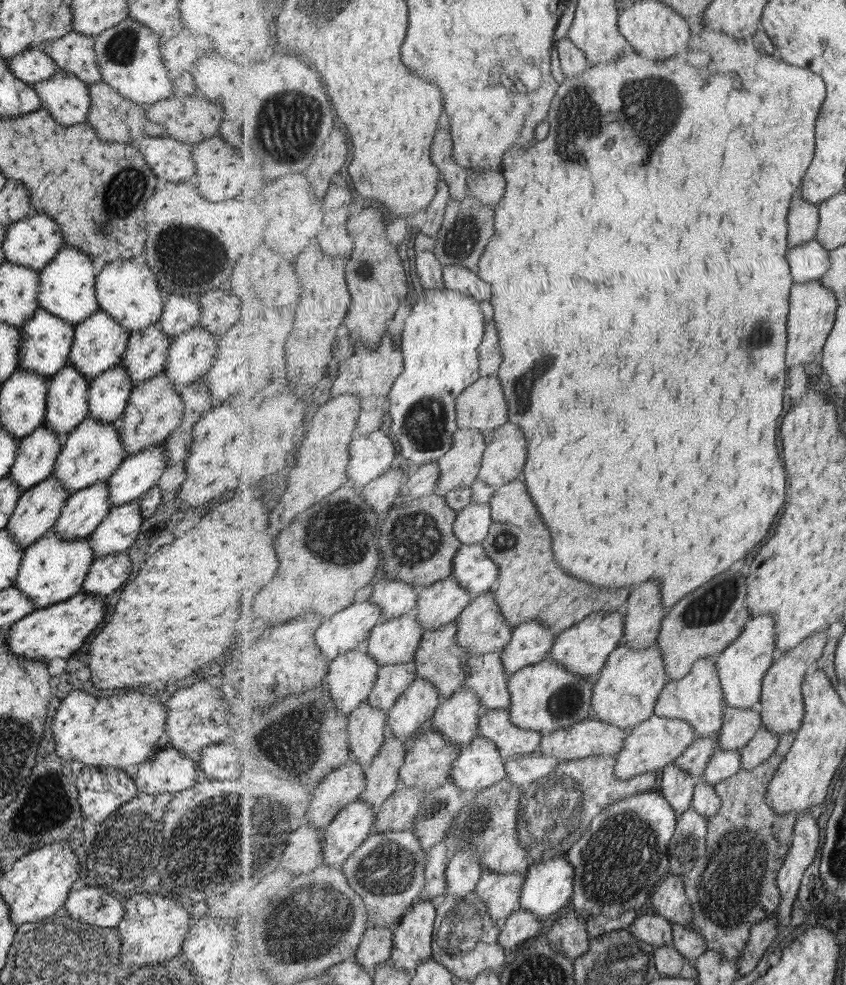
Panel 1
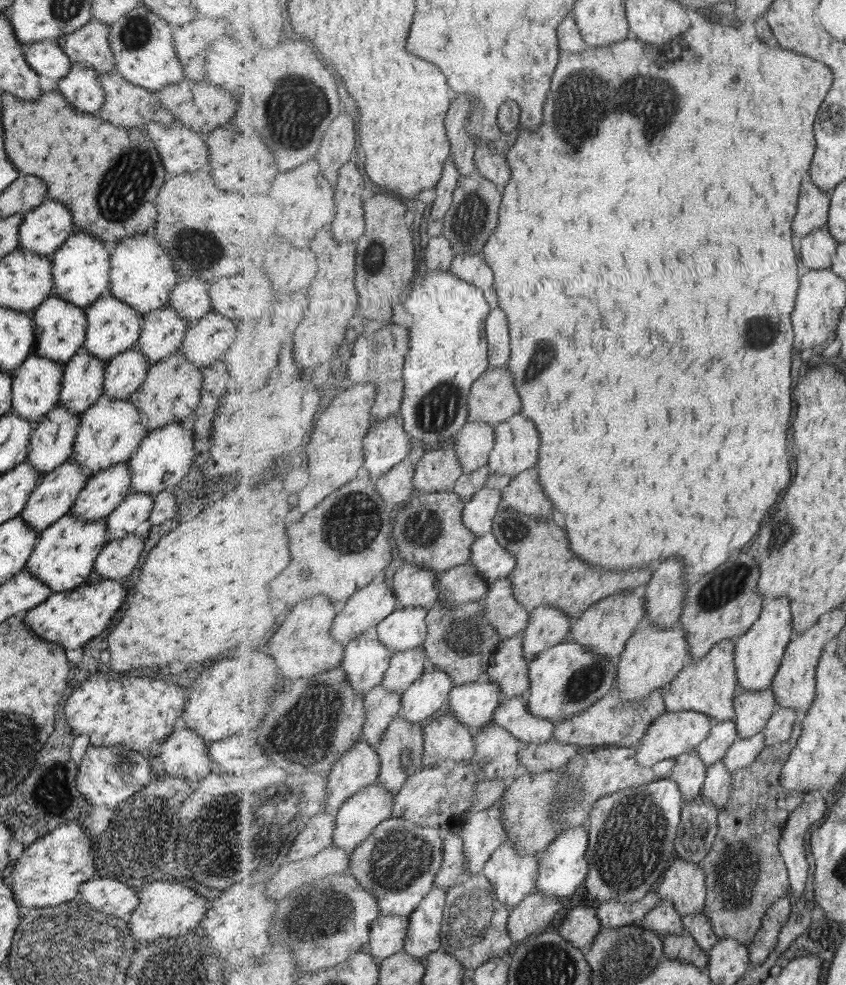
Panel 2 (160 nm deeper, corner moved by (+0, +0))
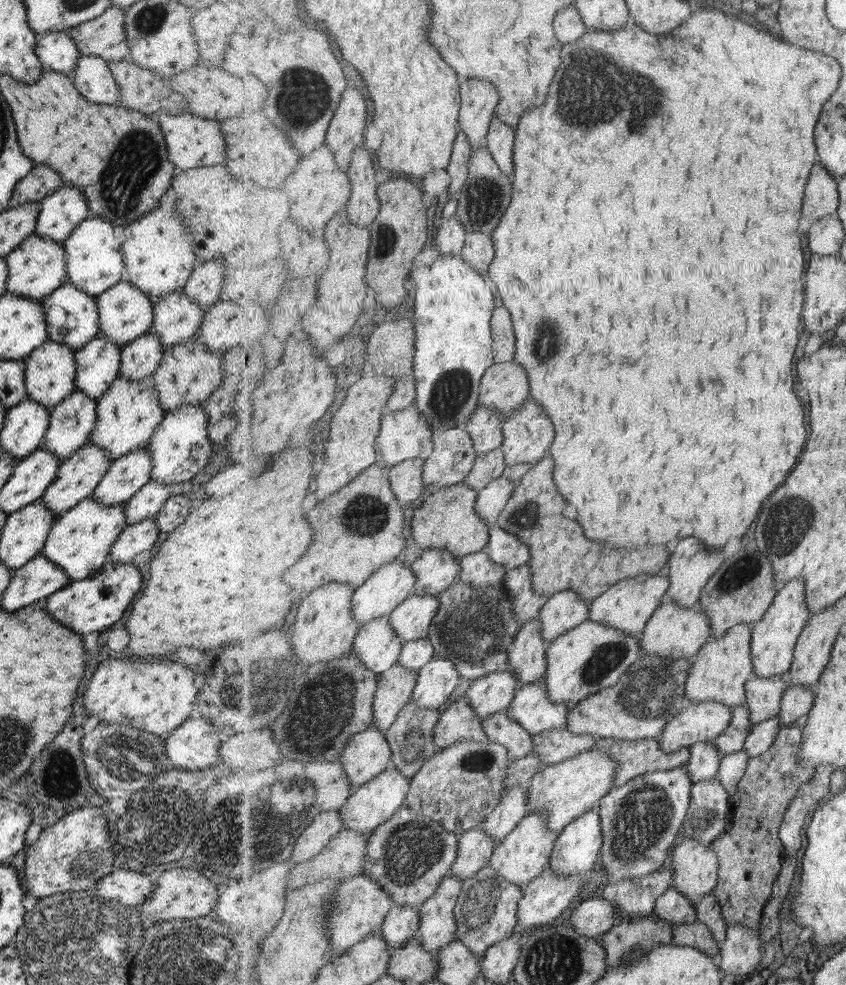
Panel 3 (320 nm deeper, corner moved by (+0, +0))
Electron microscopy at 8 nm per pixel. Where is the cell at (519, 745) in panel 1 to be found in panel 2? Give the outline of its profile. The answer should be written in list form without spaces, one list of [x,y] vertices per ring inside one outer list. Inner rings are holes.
[[[529,694],[505,698],[497,707],[493,722],[509,730],[523,746],[545,744],[555,738],[556,724],[534,715],[528,707]]]

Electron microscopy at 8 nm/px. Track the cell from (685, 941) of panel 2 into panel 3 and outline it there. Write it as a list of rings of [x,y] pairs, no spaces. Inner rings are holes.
[[[703,921],[685,923],[674,929],[674,944],[679,946],[692,946],[705,951],[713,958],[719,957],[720,943],[714,937],[712,930]]]

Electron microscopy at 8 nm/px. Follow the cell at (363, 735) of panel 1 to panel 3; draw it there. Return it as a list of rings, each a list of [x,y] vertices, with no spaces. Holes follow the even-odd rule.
[[[399,664],[381,674],[374,700],[375,728],[385,733],[393,726],[403,706],[413,700],[418,675],[415,669]]]

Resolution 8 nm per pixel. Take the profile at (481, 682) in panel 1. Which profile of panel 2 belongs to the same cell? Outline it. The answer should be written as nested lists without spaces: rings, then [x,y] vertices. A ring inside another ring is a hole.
[[[523,632],[503,640],[491,660],[485,679],[501,685],[504,699],[529,693],[531,662],[524,653]]]

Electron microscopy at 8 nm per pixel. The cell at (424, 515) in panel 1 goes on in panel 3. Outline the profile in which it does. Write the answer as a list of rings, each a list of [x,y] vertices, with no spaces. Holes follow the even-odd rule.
[[[463,482],[448,487],[430,490],[423,501],[423,505],[414,511],[410,524],[410,535],[419,548],[447,549],[457,558],[483,550],[491,539],[490,526],[481,518],[477,510],[480,491]]]

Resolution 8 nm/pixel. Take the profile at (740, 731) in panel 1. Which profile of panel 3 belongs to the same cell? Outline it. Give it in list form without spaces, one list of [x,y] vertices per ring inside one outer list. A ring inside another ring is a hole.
[[[784,675],[752,676],[746,685],[746,704],[750,708],[751,722],[757,725],[779,715],[783,695],[789,687],[790,682]]]

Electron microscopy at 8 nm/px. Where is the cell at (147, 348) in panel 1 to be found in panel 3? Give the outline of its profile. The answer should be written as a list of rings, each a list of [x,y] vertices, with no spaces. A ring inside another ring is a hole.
[[[180,289],[161,295],[155,302],[153,302],[153,320],[152,326],[148,332],[155,333],[160,338],[162,348],[195,337],[206,310],[206,308],[199,308],[195,303],[196,302],[193,299],[190,299]]]

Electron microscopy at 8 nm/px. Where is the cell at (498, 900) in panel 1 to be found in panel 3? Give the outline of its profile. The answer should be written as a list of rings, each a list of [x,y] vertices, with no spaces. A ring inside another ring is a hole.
[[[541,811],[528,813],[516,829],[496,845],[489,866],[496,868],[501,876],[513,884],[525,887],[550,865],[552,852],[556,848],[560,833],[550,829],[548,816],[545,813]]]

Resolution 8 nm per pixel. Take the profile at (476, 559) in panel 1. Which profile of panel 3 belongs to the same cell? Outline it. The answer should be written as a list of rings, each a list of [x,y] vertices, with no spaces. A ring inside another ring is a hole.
[[[501,526],[490,528],[491,539],[484,548],[491,558],[510,570],[519,568],[532,560],[532,548],[519,536],[503,530]]]

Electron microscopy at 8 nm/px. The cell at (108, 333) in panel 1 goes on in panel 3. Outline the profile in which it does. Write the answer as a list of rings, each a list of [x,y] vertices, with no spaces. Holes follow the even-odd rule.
[[[119,281],[94,299],[98,317],[98,336],[107,337],[119,347],[148,332],[152,326],[153,302],[131,283]]]

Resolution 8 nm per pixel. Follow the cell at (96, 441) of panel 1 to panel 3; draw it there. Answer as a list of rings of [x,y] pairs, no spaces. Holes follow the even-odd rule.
[[[117,377],[96,400],[96,423],[87,442],[102,448],[111,460],[115,460],[132,450],[145,447],[164,415],[157,391],[151,388],[148,380],[123,380],[123,377]]]

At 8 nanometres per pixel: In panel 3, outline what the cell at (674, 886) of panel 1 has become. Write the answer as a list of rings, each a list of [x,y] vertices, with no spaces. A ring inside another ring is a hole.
[[[693,836],[676,844],[669,861],[674,868],[673,888],[686,894],[695,904],[717,886],[719,858],[707,843]]]

